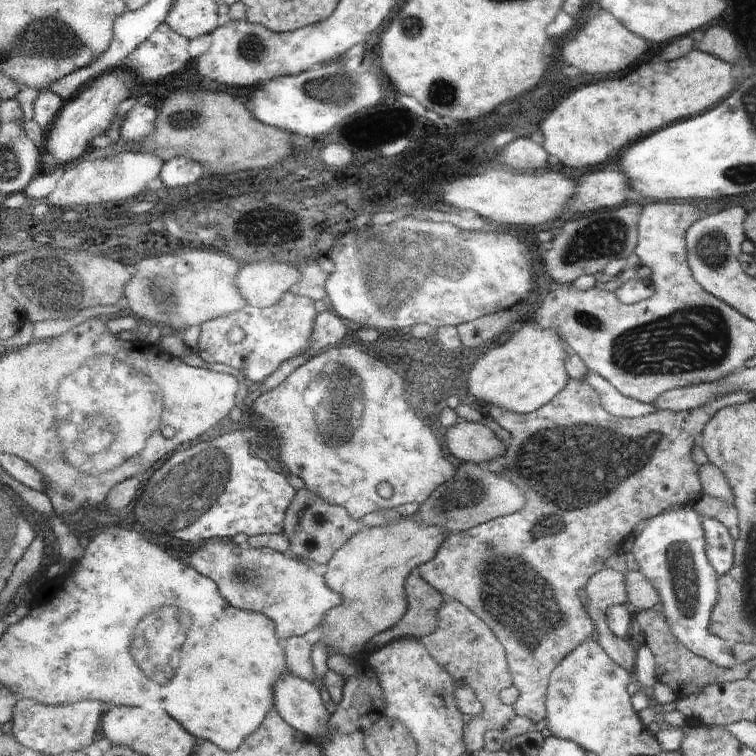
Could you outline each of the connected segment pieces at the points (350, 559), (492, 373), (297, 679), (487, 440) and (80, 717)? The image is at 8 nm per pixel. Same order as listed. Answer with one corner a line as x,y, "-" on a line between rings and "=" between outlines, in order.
401,516
398,521
385,523
377,527
363,527
359,530
334,554
325,569
322,569
325,583
334,592
343,595
344,600
342,604
326,611
320,630
317,630
315,634
312,632
313,640
314,638
315,640
322,640
328,646
329,652
332,649
341,655
352,658
368,657
368,652
363,652
363,649
366,648
366,644
372,640
373,636
393,627
404,618
405,612
408,610
405,584
408,582
410,574
421,564
436,556
448,534
448,531
443,531
440,527
423,525
415,516
=
533,321
524,322
506,339
491,346
489,350
485,350
481,358
476,360
467,380
468,392
475,400
484,400
484,402
515,413
538,411
556,398
568,382
569,373
564,363
566,355
565,344
554,329
541,329
=
291,671
284,673
277,683
273,684
273,706
281,713
281,717
293,729
305,734
309,739
314,739
315,743
323,743
328,734
329,712
326,710
325,702
320,697
320,691
316,689
314,683
303,679
302,676
295,675
=
446,407
440,412
438,420
441,430
446,435
448,450
461,461
483,464
485,466
489,460
492,460
499,453
502,443
494,432
486,426
486,421
469,422
460,419
456,411
450,407
=
26,699
20,701
15,708
13,734
29,749
47,755
57,755
70,750
84,751
94,738
98,737
97,730
101,724
102,712
106,712
104,704
90,699
78,704
60,706
41,705
36,701

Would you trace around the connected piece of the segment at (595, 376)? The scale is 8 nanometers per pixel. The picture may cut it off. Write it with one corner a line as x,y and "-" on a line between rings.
587,368
584,378
597,390
602,406
614,416
635,419
654,411
660,411
652,403
643,403
624,396
595,370

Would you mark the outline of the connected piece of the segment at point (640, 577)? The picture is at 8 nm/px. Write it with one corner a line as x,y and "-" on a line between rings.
627,569
624,574
627,602
643,611
659,607
658,591
650,584
645,573
636,569

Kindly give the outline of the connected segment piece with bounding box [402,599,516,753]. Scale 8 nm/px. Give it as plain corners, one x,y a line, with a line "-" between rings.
448,599
441,604
437,612
437,626
434,627
430,634
418,638
402,637
402,640
404,638
422,643
429,655
453,677
455,684
472,688
476,698
482,703
482,712
474,714
472,720
465,726
464,746
468,753
483,749
485,746
484,732
486,730
500,730
504,732
506,723
509,723
509,720
513,719
513,716
516,714
512,706
505,705
499,699
499,692
513,684
513,675
509,668
508,656
506,656
504,645
494,636
492,629
485,621
472,612
465,604
457,600

